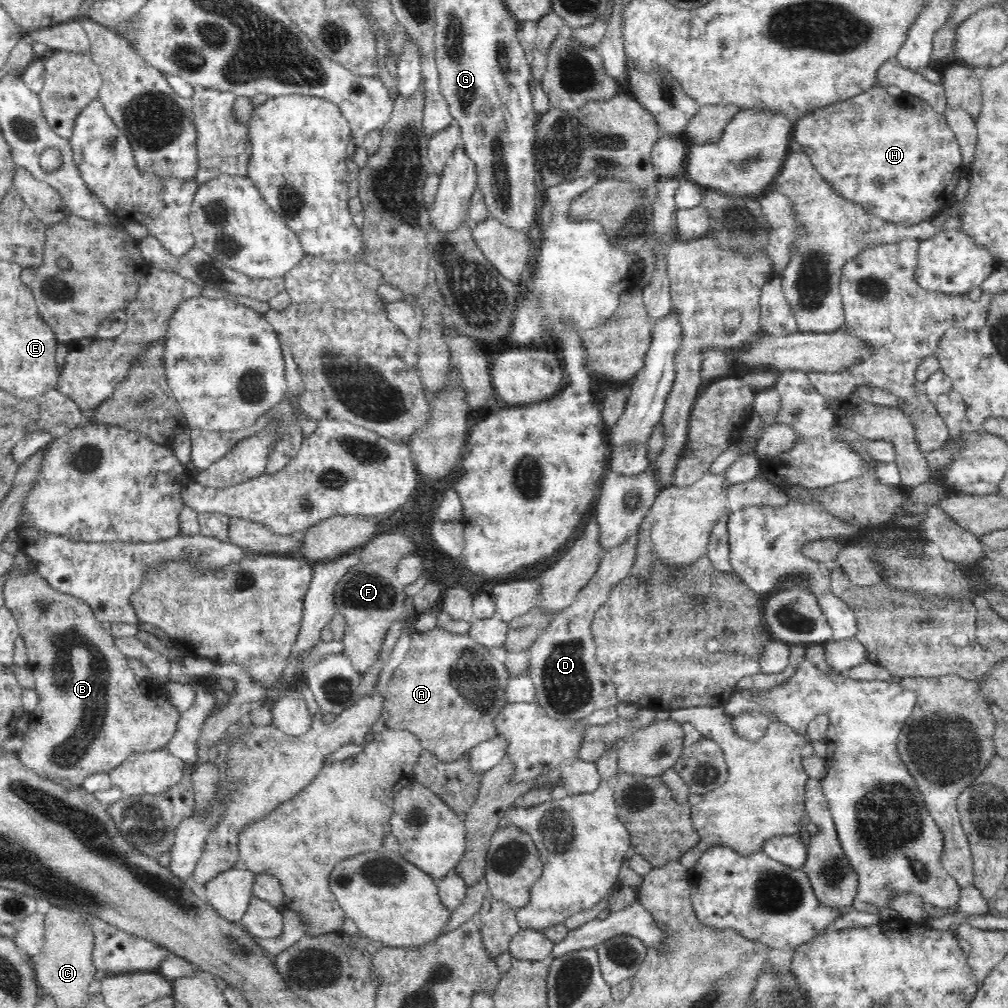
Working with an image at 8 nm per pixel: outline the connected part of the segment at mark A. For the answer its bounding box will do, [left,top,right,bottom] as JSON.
[381,627,509,762]

